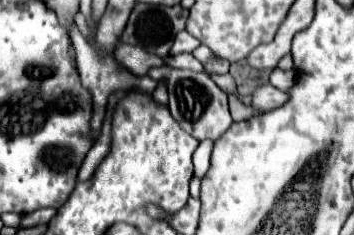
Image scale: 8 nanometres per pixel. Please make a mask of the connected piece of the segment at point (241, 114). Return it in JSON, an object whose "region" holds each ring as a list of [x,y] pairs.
{"region":[[[229,96],[229,108],[231,108],[231,116],[233,120],[247,120],[251,116],[255,116],[255,108],[253,106],[245,106],[237,96]]]}

